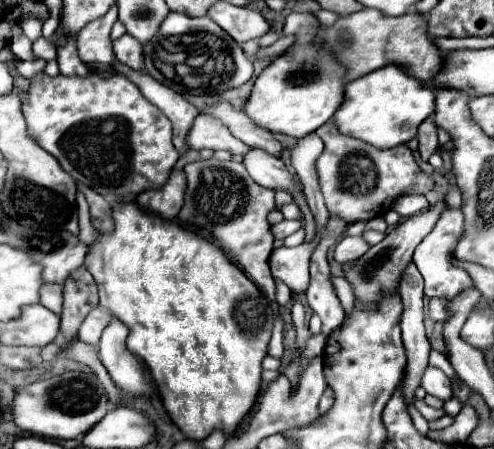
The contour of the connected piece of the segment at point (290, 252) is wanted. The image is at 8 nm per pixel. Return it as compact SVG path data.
M315 241L299 247L277 247L271 253L271 273L283 281L293 293L307 291L309 287L309 259Z

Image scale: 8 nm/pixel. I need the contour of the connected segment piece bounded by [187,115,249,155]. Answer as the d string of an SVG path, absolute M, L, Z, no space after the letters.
M197 115L189 133L187 133L187 145L191 149L225 149L231 155L245 155L245 151L249 151L249 147L235 139L231 135L231 131L227 131L227 127L223 127L223 123L219 123L217 119L211 119L209 115Z

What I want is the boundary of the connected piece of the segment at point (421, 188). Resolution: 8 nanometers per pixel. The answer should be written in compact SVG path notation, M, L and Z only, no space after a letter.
M333 121L321 125L317 129L317 135L325 143L325 151L317 159L317 171L321 179L321 191L325 195L325 205L331 215L341 215L347 223L383 217L397 197L407 195L411 191L425 195L433 189L433 179L419 171L413 153L407 145L375 149L369 143L339 133Z

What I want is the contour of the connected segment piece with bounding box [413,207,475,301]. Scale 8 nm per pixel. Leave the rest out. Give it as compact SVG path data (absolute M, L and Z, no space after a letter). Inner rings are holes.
M447 207L447 211L443 211L443 215L437 221L437 225L433 227L433 231L415 249L413 261L415 261L419 273L425 279L425 297L429 297L429 299L441 297L441 299L453 301L461 291L475 287L471 277L469 277L469 273L465 269L461 269L461 267L455 267L451 263L455 259L453 251L455 251L455 245L459 243L461 235L463 235L463 213L459 209Z

